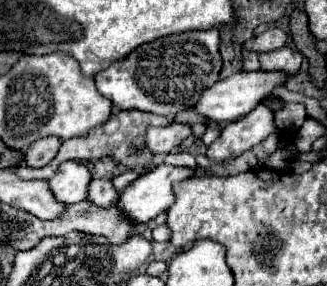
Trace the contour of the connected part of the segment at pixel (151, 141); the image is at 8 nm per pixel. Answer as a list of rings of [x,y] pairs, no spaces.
[[[168,124],[168,126],[160,126],[160,128],[148,128],[146,130],[146,136],[144,136],[144,142],[146,142],[146,148],[152,152],[152,154],[170,154],[172,150],[176,150],[180,146],[180,142],[184,138],[188,138],[192,134],[190,126],[188,124]]]

